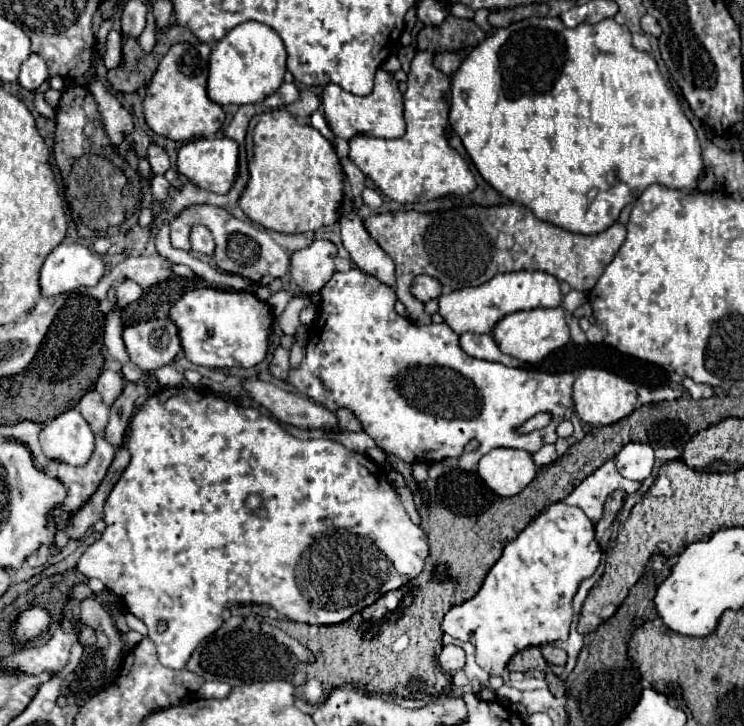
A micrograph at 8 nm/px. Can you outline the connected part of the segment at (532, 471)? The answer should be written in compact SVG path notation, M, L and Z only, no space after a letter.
M493 449L479 461L481 479L503 497L517 495L537 475L533 455L523 449Z

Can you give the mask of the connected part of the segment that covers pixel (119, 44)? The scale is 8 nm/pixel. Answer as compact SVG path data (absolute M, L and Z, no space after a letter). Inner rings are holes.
M111 29L107 35L107 45L105 45L105 67L115 69L121 63L121 49L123 49L123 37L119 31Z

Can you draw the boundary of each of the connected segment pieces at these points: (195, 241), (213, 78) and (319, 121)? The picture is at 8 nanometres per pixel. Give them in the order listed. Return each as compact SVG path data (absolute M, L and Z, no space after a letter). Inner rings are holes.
M193 227L191 231L191 251L197 251L197 253L203 253L203 255L213 255L215 253L215 241L209 233L207 227Z
M257 21L241 23L231 29L211 51L207 95L213 103L221 107L261 103L265 97L273 95L283 83L283 75L287 71L285 59L285 45L271 27Z
M315 111L315 113L311 115L311 127L315 127L325 139L329 139L331 143L335 143L335 135L333 135L333 131L329 129L329 125L327 125L325 117L321 115L321 111Z

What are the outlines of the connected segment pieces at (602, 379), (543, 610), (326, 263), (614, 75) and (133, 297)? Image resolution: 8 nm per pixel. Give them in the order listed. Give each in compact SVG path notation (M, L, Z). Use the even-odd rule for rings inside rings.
M589 367L575 379L573 401L575 401L575 411L581 421L591 423L591 425L611 425L627 417L629 413L633 413L633 409L637 407L637 387L615 373Z
M559 501L559 503L553 503L553 505L547 507L543 513L539 513L537 519L533 519L533 521L531 521L531 523L517 535L517 539L513 539L511 543L505 545L503 555L497 559L497 563L495 563L495 565L491 567L491 571L487 573L487 577L485 577L481 589L477 591L477 595L471 597L469 601L463 601L463 603L459 603L459 605L453 605L453 607L445 613L443 623L441 623L441 629L443 629L443 633L451 635L453 639L459 639L459 641L471 641L471 643L475 645L475 657L477 657L477 663L479 663L489 675L493 675L493 677L501 677L503 671L505 671L505 665L509 663L509 659L511 659L515 653L523 651L525 647L541 647L541 645L549 645L549 643L565 641L565 639L567 639L567 635L569 635L569 625L571 625L571 619L573 619L571 599L573 599L573 595L577 593L579 583L595 573L599 561L601 561L601 547L599 547L599 543L595 541L595 527L593 527L593 523L589 521L589 517L587 517L579 507L571 507L571 505L565 505L565 503L561 503L561 501Z
M315 239L309 247L295 251L291 255L291 277L299 285L299 289L305 293L319 291L335 273L335 263L333 263L335 255L337 255L335 245L331 241L325 241L325 239Z
M529 17L507 27L497 27L489 37L485 37L461 63L451 79L451 107L449 107L449 125L461 137L469 157L473 159L481 177L497 189L503 197L529 207L535 217L553 223L571 233L601 233L609 225L613 225L621 213L621 209L633 203L643 189L653 183L693 191L697 187L699 175L703 171L701 161L701 145L695 135L693 125L685 117L675 93L667 87L665 79L659 73L655 59L649 53L637 51L631 45L631 31L625 25L617 25L613 19L603 19L597 25L577 25L573 29L565 27L559 17Z
M125 281L125 283L121 283L121 285L117 287L117 299L119 299L117 303L119 303L121 309L123 309L125 305L137 301L141 295L143 295L143 289L141 289L139 285L135 285L135 281Z

